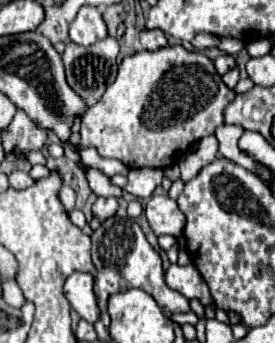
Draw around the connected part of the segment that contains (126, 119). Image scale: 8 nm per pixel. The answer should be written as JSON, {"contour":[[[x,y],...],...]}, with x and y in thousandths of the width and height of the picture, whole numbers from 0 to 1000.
{"contour":[[[665,134],[498,152],[447,169],[418,239],[302,338],[287,431],[345,431],[360,455],[440,466],[462,490],[607,490],[651,472],[716,408],[782,391],[782,373],[811,362],[804,327],[847,280],[855,268],[818,251],[775,181],[731,152],[687,152]]]}

